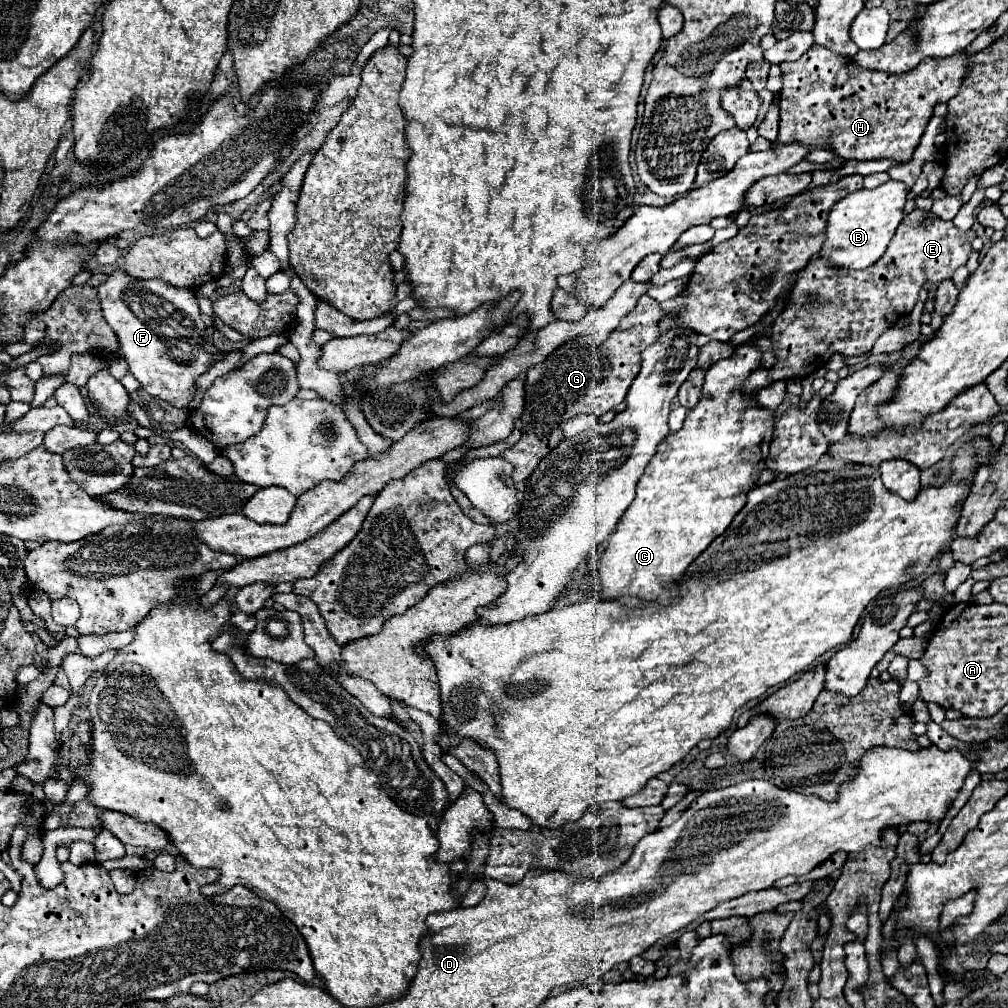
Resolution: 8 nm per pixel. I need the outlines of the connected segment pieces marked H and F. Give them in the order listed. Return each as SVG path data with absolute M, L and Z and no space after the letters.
M812 45L798 61L780 63L782 69L782 91L780 91L780 131L778 143L820 143L830 147L842 159L892 159L896 163L906 163L912 159L914 149L932 117L936 103L946 103L958 93L962 77L966 73L968 55L956 53L946 59L924 59L914 71L906 75L890 75L882 71L866 71L834 51L820 45Z
M114 271L100 285L98 295L100 295L100 303L102 303L102 311L106 315L106 321L120 339L122 357L128 361L130 373L140 381L142 389L148 395L170 403L172 407L180 407L180 409L188 407L188 403L192 401L192 397L198 391L196 379L200 375L204 375L216 363L216 357L220 355L220 351L208 353L204 349L206 333L198 331L198 311L200 309L198 309L196 295L192 291L176 289L176 287L172 287L160 279L152 279L152 281L132 279L124 271Z

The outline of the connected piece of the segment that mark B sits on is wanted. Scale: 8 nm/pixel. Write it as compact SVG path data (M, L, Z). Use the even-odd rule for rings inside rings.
M886 181L876 189L860 189L840 199L828 215L826 239L820 249L820 259L830 261L834 267L866 269L876 263L886 251L898 223L902 221L902 209L908 189L898 181Z

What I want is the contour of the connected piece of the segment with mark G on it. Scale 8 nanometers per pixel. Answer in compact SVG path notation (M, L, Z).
M642 295L634 311L630 311L630 315L622 319L622 323L608 335L608 339L600 347L582 349L580 341L572 339L570 343L564 343L556 351L552 351L542 363L526 371L522 439L514 447L500 453L502 459L514 465L512 479L516 483L524 481L538 467L538 463L564 439L564 421L582 413L592 413L600 417L626 399L626 391L630 389L642 367L644 347L652 345L660 335L658 319L662 319L660 303L648 295Z

